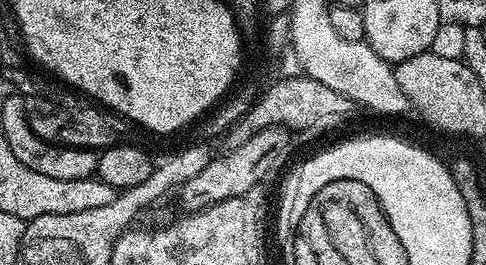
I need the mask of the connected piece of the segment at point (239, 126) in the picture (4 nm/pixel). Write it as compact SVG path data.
M298 75L296 77L281 77L278 82L260 94L252 108L227 129L223 140L227 149L236 149L251 139L257 131L272 127L285 128L289 131L315 131L323 133L339 126L357 112L355 101L349 100L340 92L332 91L323 83L317 83L311 77Z

